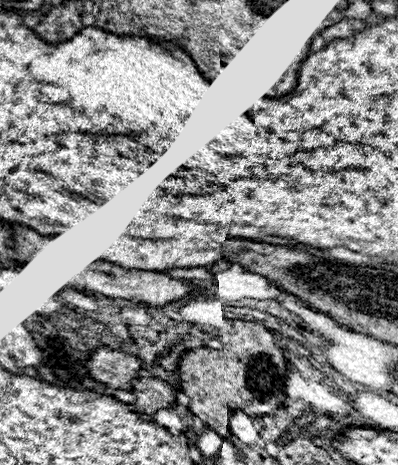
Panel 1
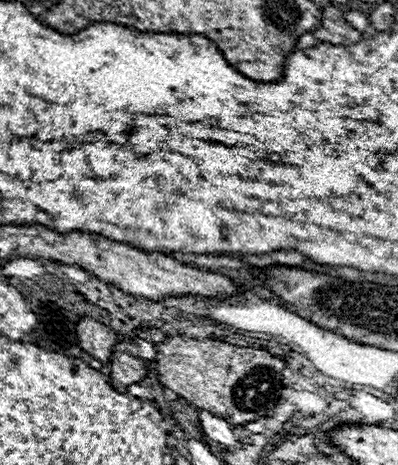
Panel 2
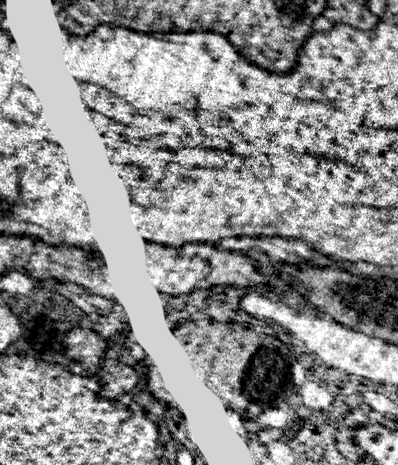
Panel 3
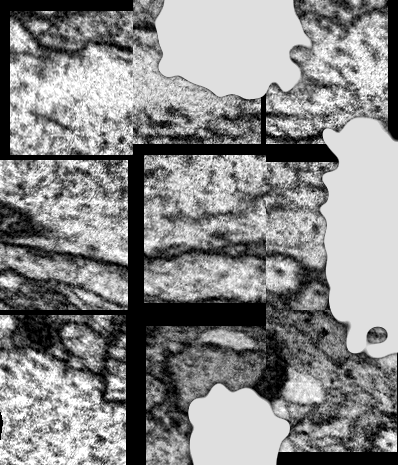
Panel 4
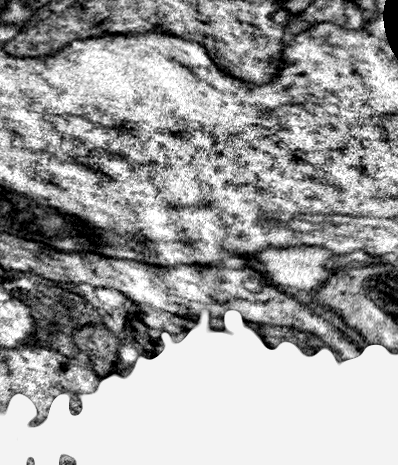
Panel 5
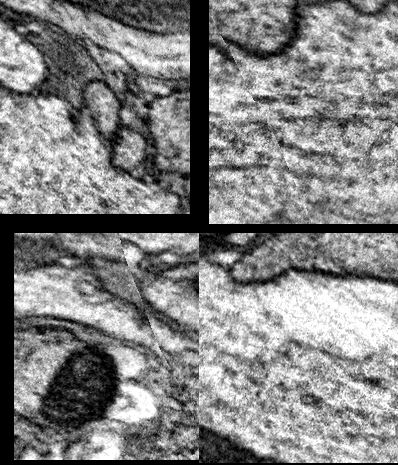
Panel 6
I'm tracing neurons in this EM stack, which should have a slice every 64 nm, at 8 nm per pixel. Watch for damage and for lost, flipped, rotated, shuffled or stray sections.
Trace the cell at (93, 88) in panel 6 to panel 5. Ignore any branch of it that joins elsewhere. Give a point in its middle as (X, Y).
(98, 342)

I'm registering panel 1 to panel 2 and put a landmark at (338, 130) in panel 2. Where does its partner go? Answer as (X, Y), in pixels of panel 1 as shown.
(343, 127)

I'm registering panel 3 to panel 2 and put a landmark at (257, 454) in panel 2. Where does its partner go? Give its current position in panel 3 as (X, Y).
(270, 445)

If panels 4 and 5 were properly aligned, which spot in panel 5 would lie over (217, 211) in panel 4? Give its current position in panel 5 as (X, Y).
(206, 220)

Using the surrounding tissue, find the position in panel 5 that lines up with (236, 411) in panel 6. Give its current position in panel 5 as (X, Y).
(33, 170)

